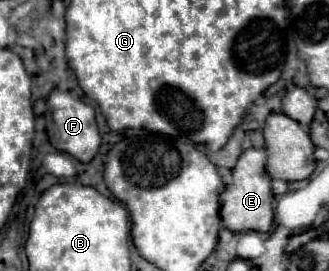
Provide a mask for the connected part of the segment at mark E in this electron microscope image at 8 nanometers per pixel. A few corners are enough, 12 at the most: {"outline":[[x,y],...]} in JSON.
{"outline":[[244,151],[220,195],[222,225],[268,233],[266,151]]}

